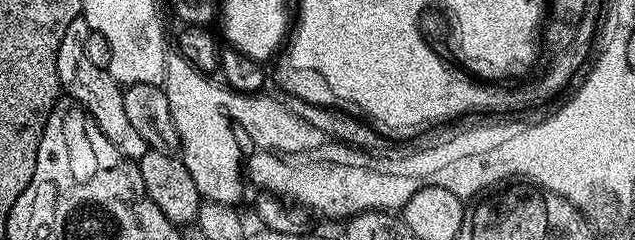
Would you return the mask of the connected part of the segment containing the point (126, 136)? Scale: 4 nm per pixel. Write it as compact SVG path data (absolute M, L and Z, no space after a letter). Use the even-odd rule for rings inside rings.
M78 17L67 25L67 33L59 41L59 53L57 54L57 72L61 82L61 90L67 96L70 95L72 102L78 107L82 107L86 113L103 129L103 137L119 149L127 159L140 161L151 148L147 141L139 137L138 130L130 124L130 119L126 116L123 109L124 90L122 84L116 83L109 75L104 66L89 60L89 38L91 32L87 21L83 17Z

